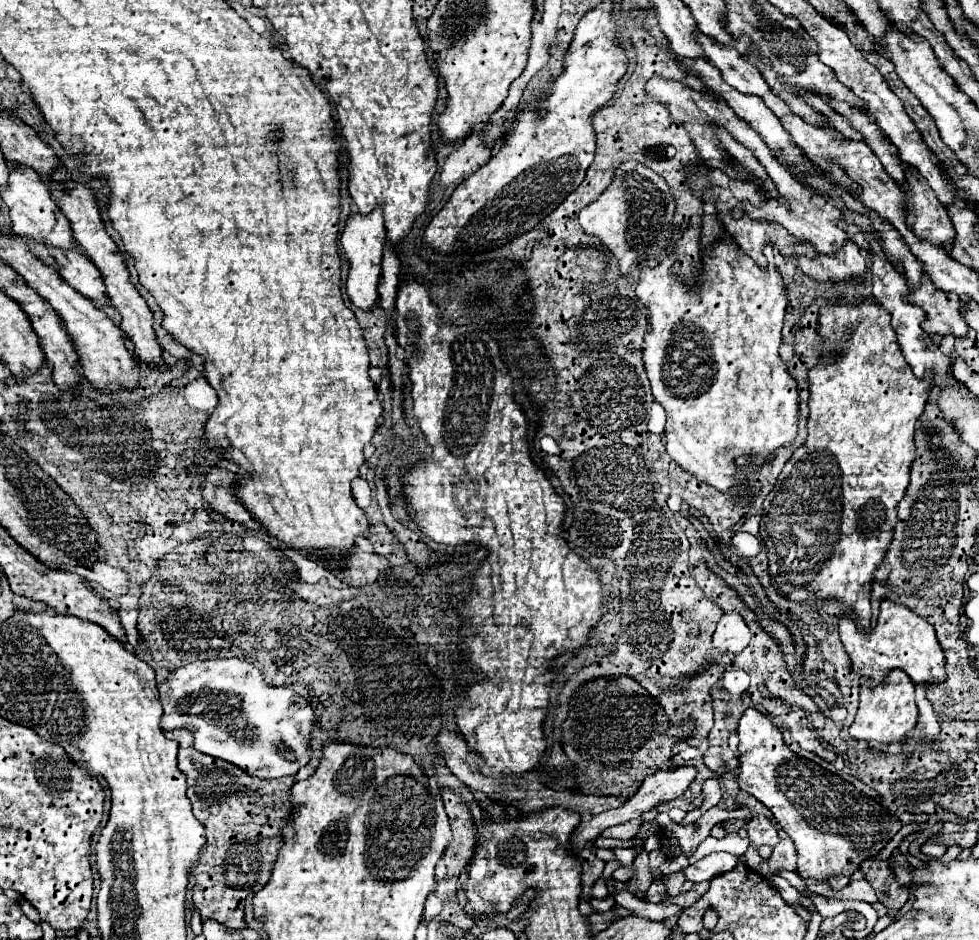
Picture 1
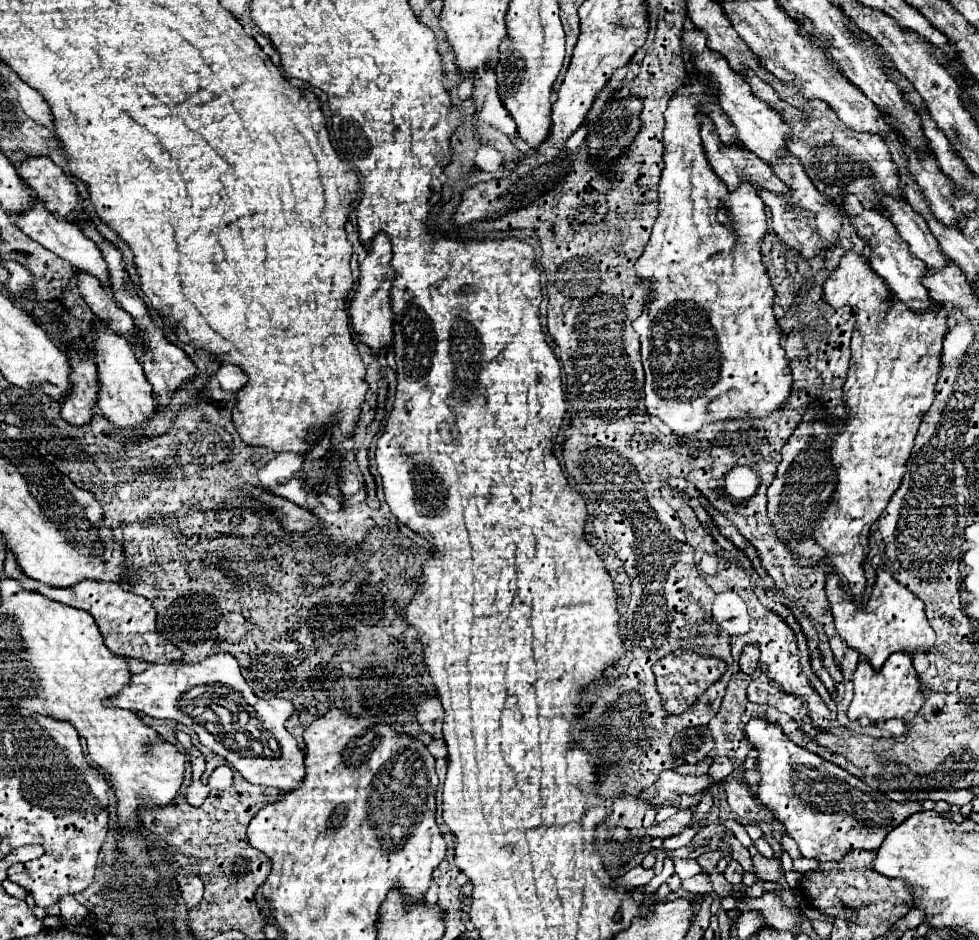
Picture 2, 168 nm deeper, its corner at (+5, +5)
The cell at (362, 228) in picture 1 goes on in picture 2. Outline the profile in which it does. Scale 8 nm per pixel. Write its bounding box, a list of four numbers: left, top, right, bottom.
[350,232,394,352]

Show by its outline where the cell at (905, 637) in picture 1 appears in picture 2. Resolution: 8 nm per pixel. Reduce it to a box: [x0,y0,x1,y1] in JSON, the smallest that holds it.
[826,570,936,670]

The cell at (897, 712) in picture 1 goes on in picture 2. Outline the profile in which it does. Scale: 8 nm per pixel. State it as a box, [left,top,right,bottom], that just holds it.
[848,652,924,722]

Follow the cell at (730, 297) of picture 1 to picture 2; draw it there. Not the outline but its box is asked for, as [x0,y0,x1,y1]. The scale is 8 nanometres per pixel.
[632,78,792,440]

